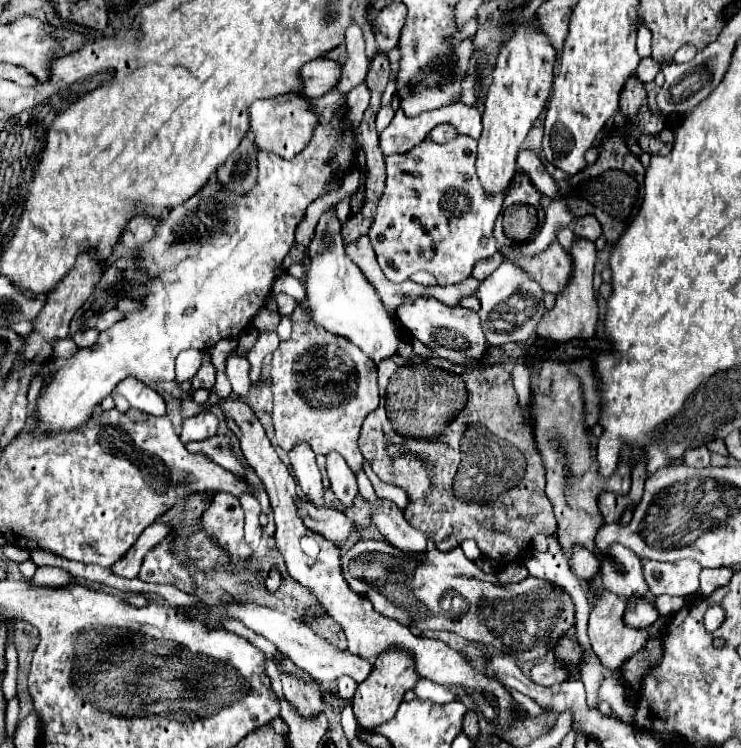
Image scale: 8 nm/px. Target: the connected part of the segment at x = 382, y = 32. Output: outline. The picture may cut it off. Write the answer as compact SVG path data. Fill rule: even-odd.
M391 3L385 9L381 9L375 17L375 39L383 53L389 53L401 37L401 29L405 25L405 5L403 3Z

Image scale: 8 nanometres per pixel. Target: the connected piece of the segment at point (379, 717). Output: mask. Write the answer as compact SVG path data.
M393 647L393 649L387 649L385 655L379 655L377 661L373 663L369 677L357 687L357 693L353 699L353 711L359 727L363 727L365 731L371 731L373 727L389 721L395 715L399 703L403 701L405 691L413 689L417 681L419 681L419 675L415 671L413 655L409 655L409 651L401 647Z

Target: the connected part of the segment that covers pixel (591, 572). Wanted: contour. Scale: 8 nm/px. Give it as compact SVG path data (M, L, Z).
M579 545L579 547L573 547L573 551L569 555L569 569L573 571L573 575L577 579L591 581L599 573L600 563L593 551Z

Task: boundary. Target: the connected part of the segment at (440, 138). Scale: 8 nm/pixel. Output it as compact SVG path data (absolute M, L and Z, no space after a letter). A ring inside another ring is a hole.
M437 125L433 131L429 131L427 135L427 141L433 141L433 143L445 143L449 139L457 137L457 131L451 127L451 125Z

